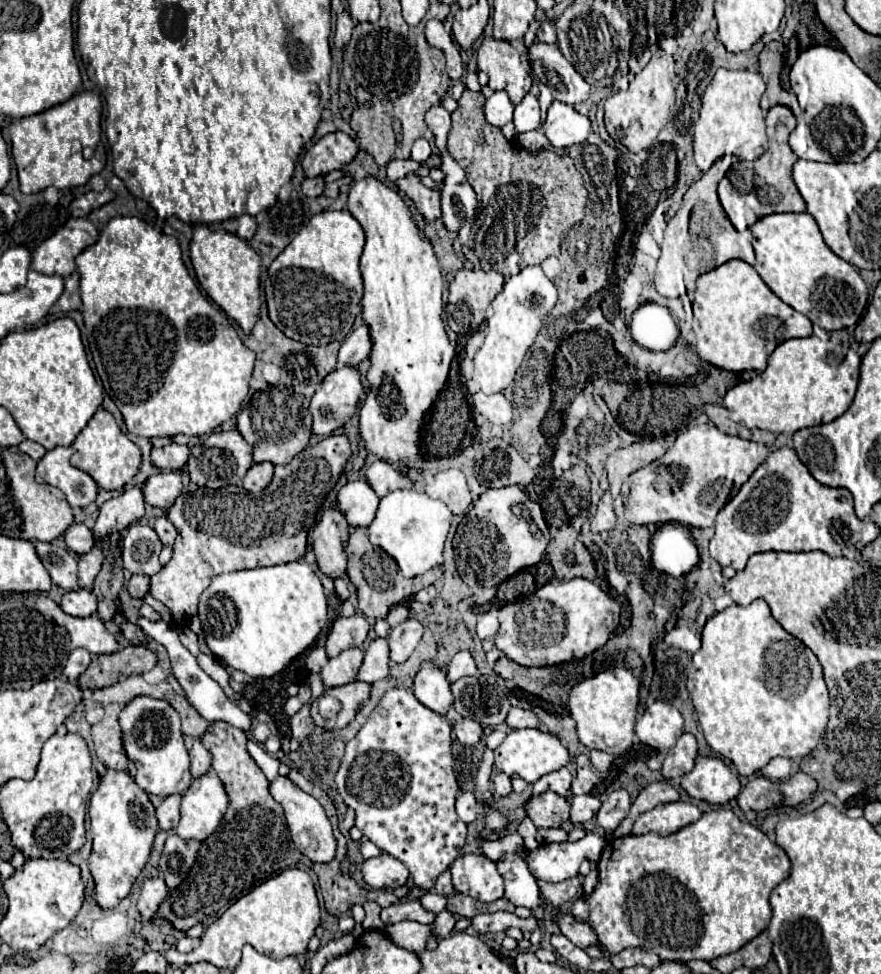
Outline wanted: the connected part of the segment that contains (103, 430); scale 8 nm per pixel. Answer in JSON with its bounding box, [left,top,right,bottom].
[70,408,142,492]

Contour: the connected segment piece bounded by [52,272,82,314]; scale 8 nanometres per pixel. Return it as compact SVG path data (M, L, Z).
M78 272L70 274L64 280L64 292L58 298L58 302L52 306L52 312L70 312L70 310L82 310L82 300L80 300L80 290L78 290L80 276Z

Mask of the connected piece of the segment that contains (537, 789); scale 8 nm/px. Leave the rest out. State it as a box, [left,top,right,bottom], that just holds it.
[532,768,572,796]

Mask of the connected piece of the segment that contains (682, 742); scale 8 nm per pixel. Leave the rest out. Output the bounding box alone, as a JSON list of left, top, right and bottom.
[662,734,698,780]

